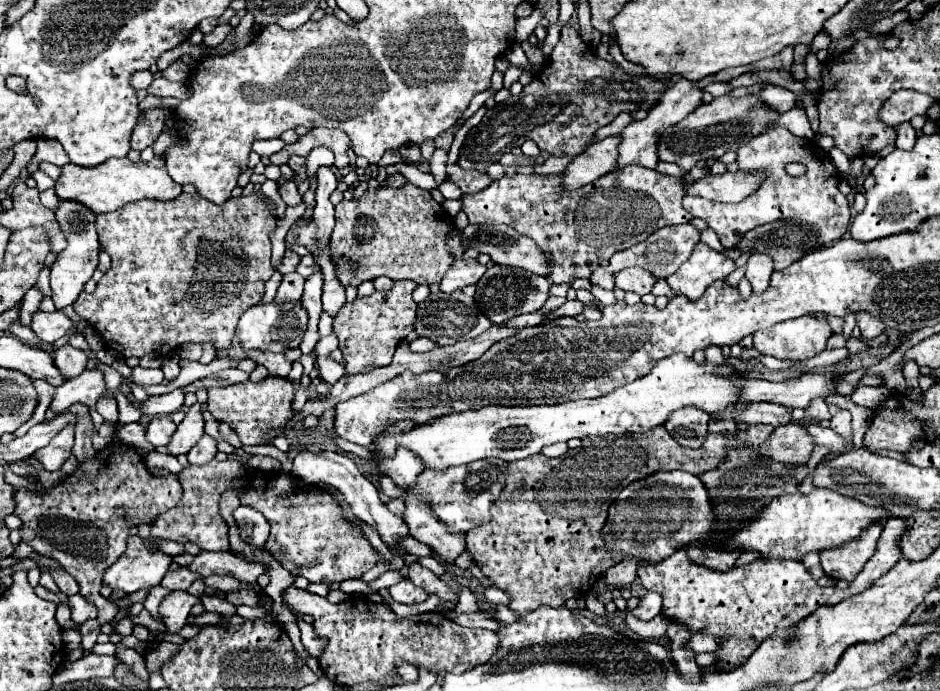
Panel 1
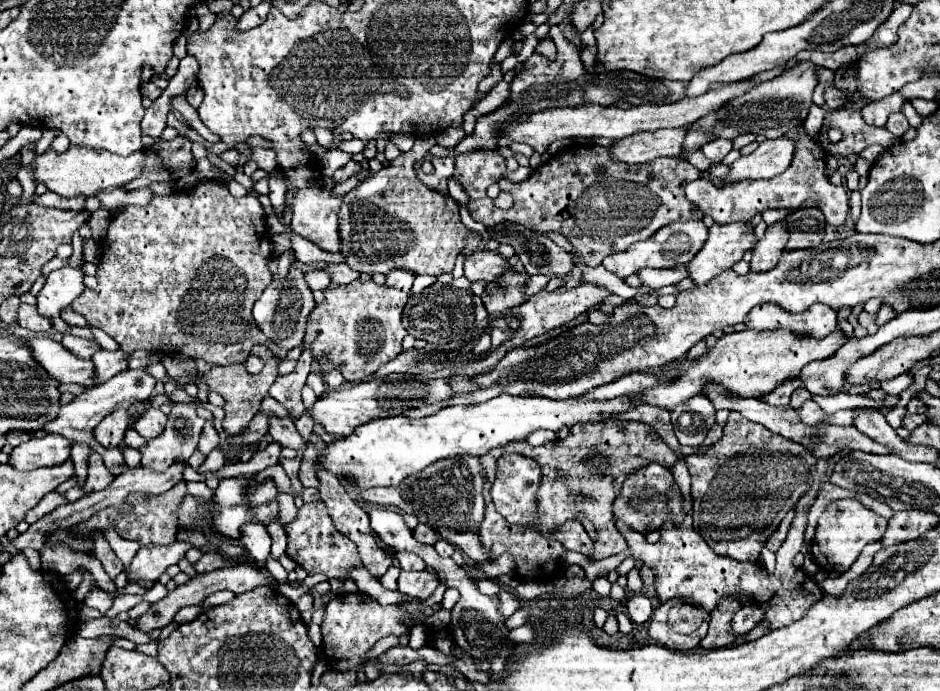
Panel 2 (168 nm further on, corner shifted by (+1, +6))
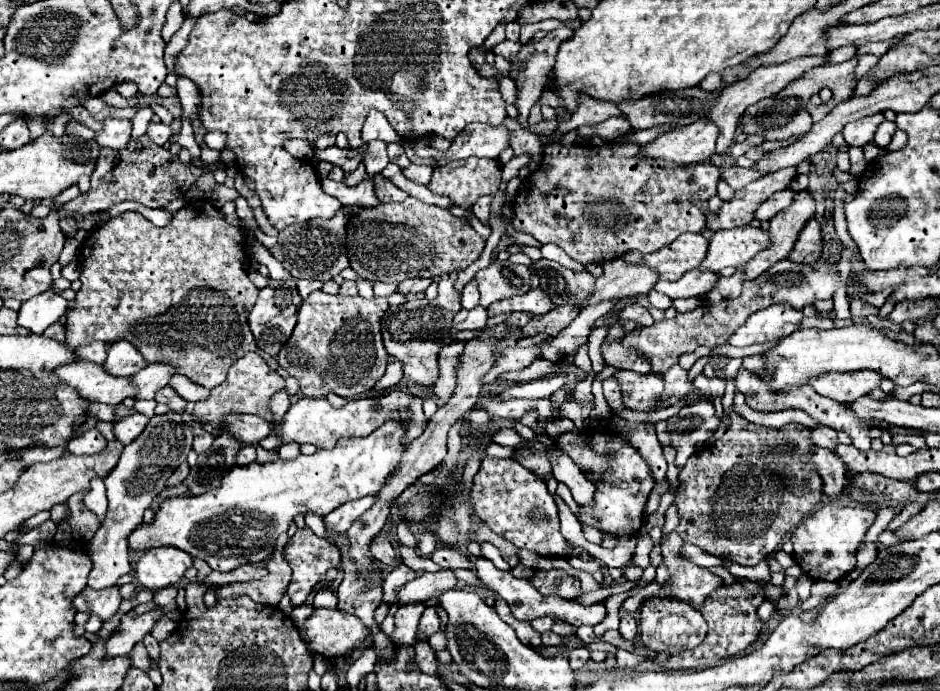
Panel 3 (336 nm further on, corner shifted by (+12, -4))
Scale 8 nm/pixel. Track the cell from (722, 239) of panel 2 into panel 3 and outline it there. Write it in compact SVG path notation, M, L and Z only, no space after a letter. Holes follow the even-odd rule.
M750 224L724 232L714 232L708 244L706 258L698 268L710 272L720 272L726 266L740 268L766 246L768 246L768 232L754 228Z

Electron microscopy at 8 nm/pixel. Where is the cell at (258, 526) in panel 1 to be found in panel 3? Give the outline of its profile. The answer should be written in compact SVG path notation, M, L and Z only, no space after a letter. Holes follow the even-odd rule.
M204 432L204 434L200 434L200 436L194 436L194 452L206 452L210 446L212 446L212 440L214 440L214 434L208 434L208 432Z

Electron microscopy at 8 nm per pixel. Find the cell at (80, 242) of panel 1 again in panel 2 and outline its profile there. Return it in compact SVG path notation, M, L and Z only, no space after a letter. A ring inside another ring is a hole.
M65 266L57 272L51 272L47 276L45 286L37 294L37 310L45 318L51 318L51 324L55 330L65 332L69 324L65 324L59 316L63 308L67 308L81 292L85 290L83 284L83 272L75 270L71 266Z

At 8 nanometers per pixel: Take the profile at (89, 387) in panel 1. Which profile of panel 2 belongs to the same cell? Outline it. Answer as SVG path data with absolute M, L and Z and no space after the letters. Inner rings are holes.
M101 350L93 356L93 362L95 362L95 376L99 382L107 382L109 378L113 378L115 374L123 372L129 368L127 360L129 360L131 354L123 352L123 350Z

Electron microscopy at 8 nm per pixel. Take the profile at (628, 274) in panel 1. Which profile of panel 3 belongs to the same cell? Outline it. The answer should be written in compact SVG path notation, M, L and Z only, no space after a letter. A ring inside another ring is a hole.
M688 270L680 280L668 282L668 280L658 280L654 284L656 292L666 294L668 298L690 298L690 296L700 296L706 294L714 288L718 280L718 274L714 272L700 272L700 270Z

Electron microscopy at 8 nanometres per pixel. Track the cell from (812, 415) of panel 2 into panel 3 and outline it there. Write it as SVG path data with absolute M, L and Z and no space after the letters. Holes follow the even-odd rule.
M822 424L810 428L810 438L812 438L812 444L828 448L828 450L836 448L836 444L838 444L836 432L832 428L828 428L828 426L822 426Z

